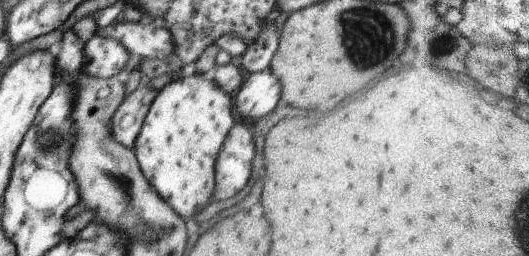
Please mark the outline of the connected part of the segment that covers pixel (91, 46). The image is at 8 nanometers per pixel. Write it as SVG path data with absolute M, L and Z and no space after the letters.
M95 35L85 43L83 70L88 77L121 77L132 55L118 40Z

